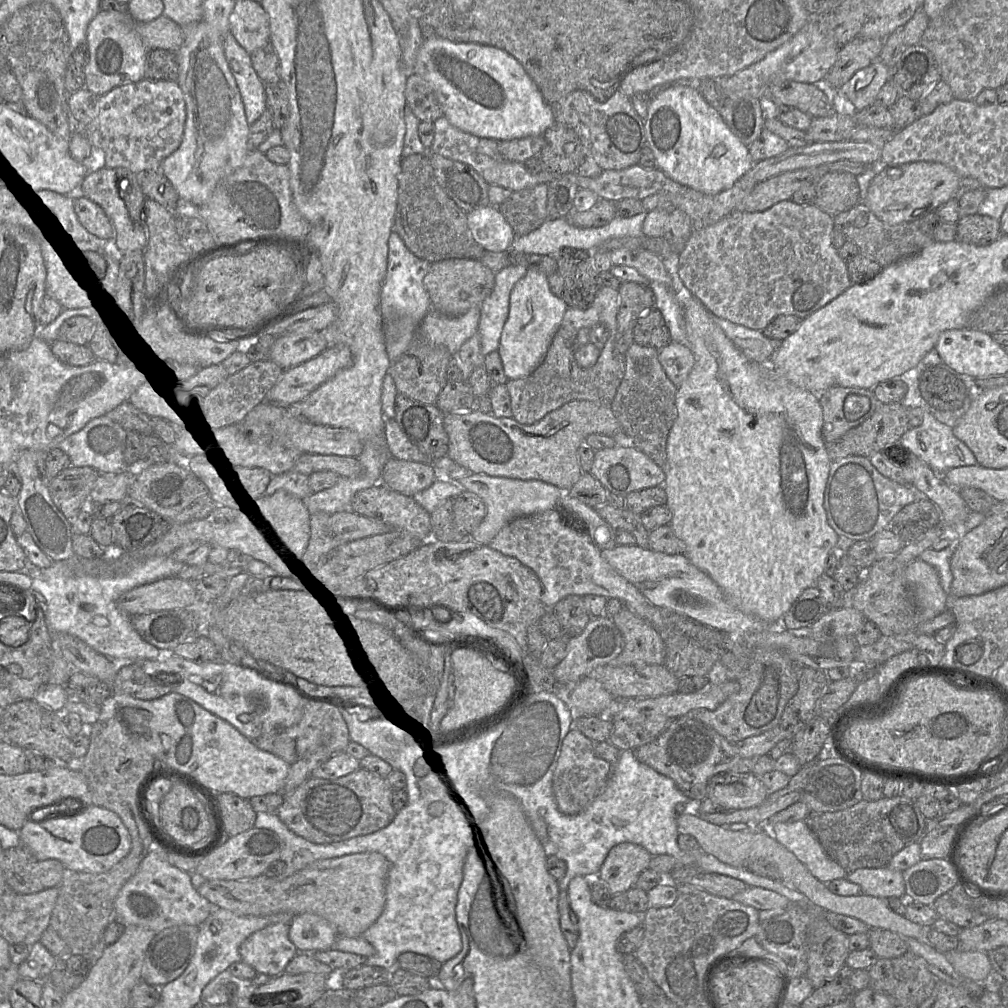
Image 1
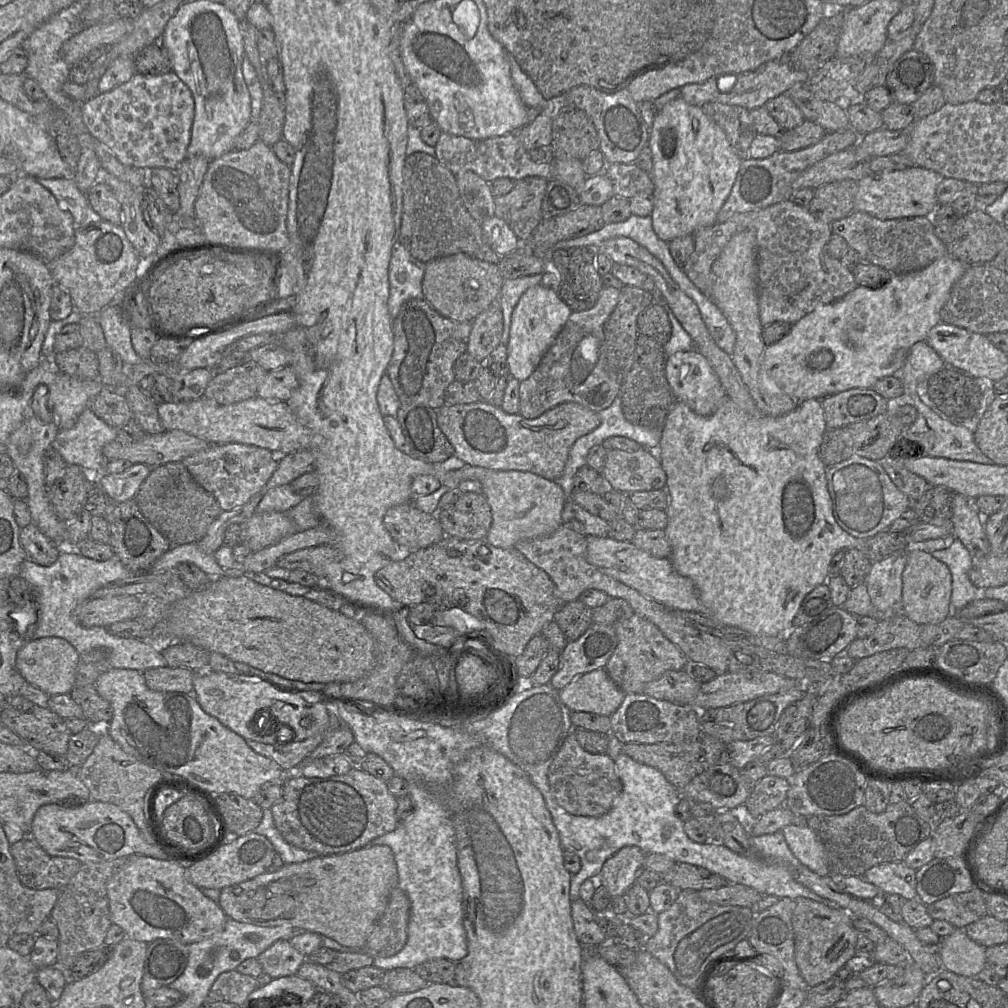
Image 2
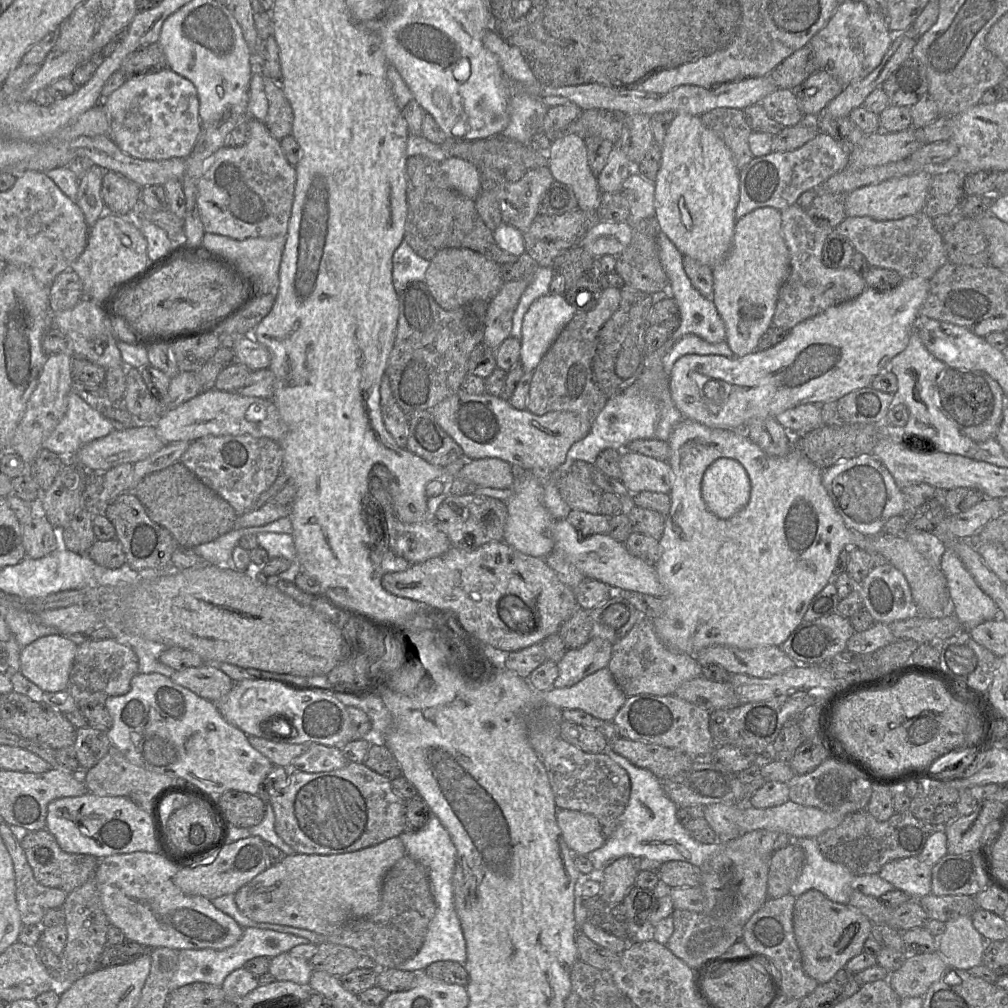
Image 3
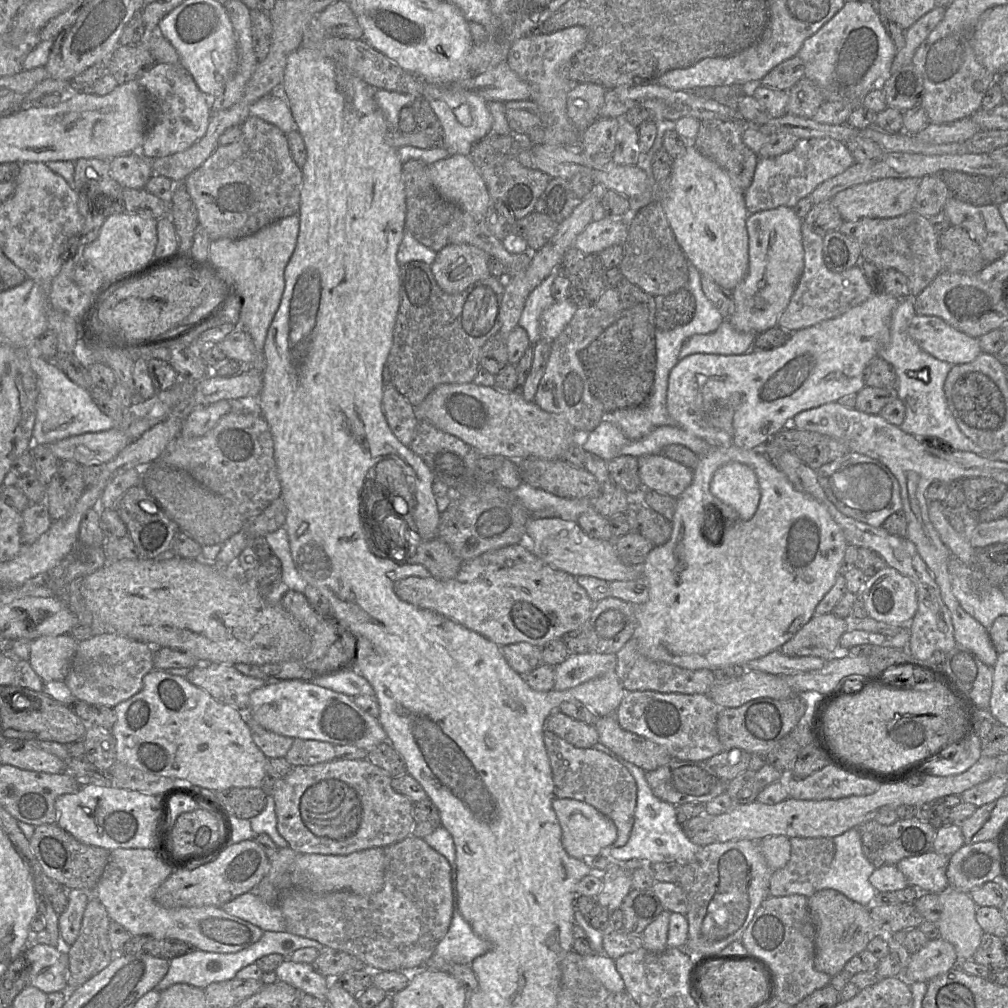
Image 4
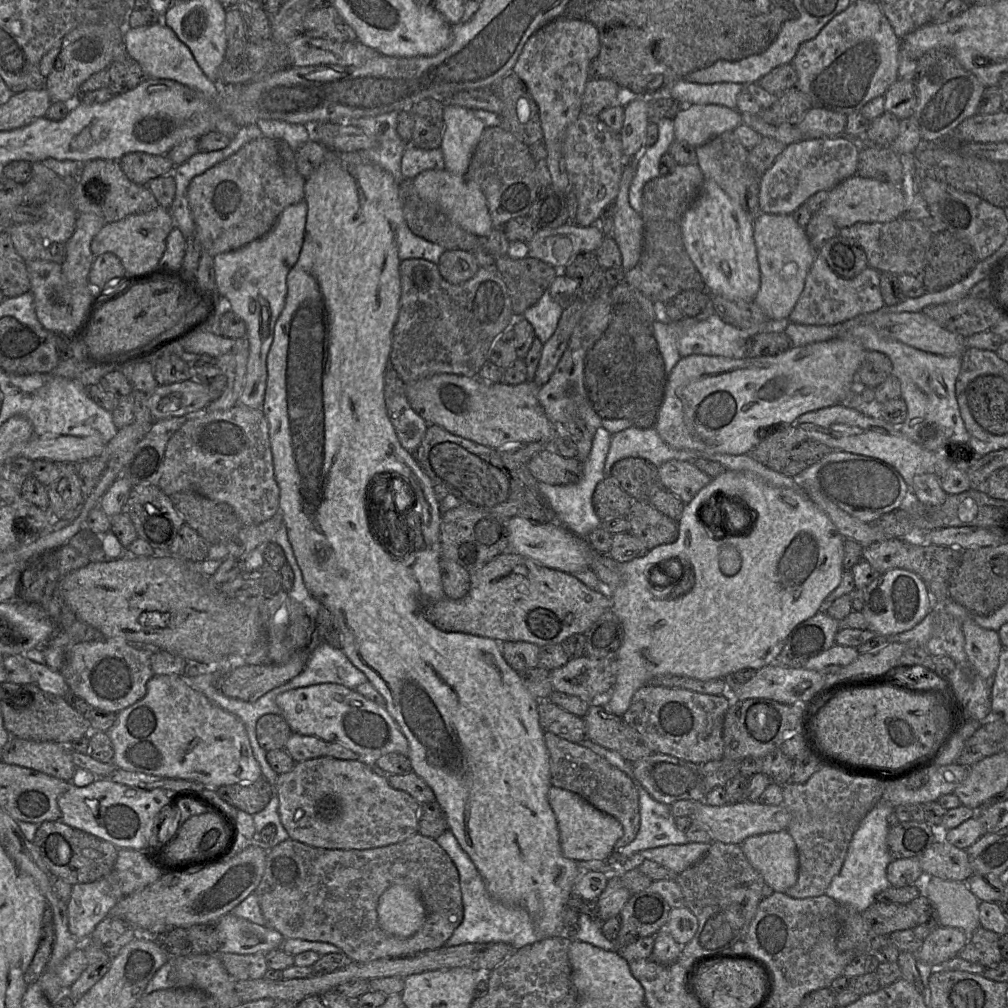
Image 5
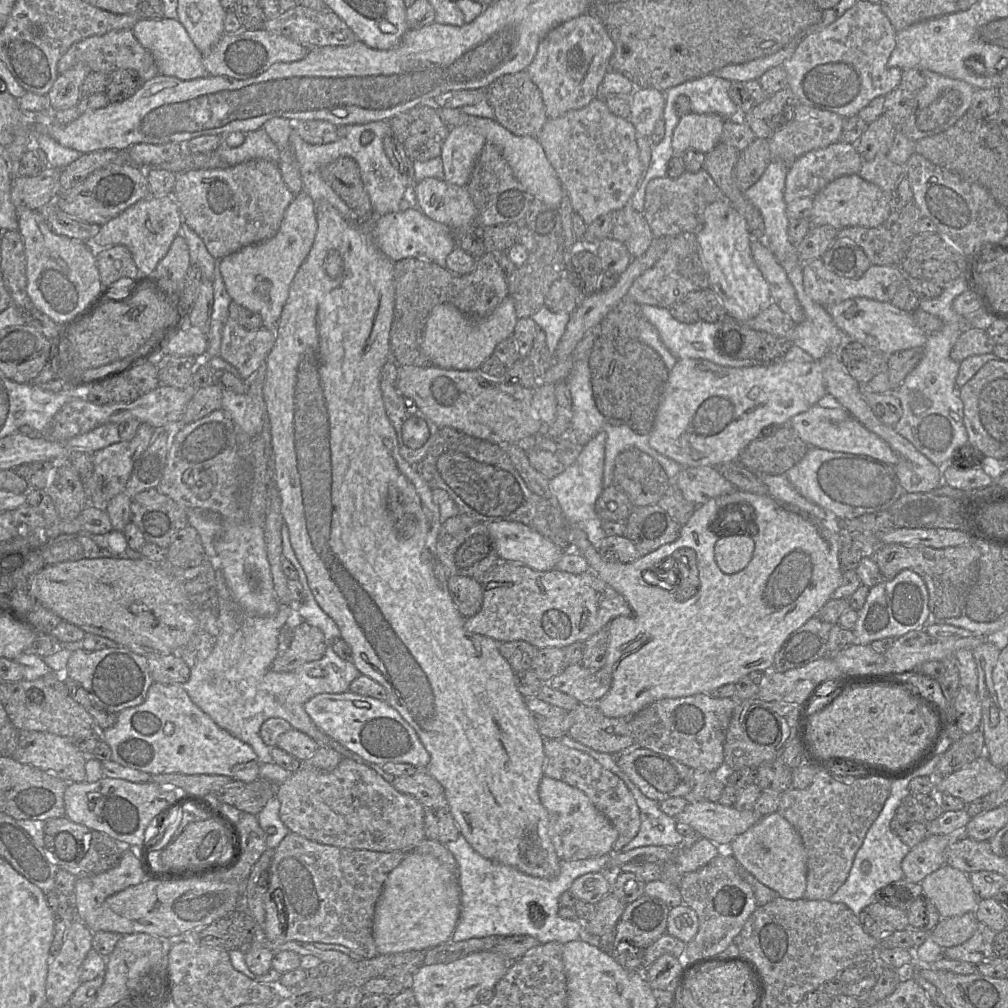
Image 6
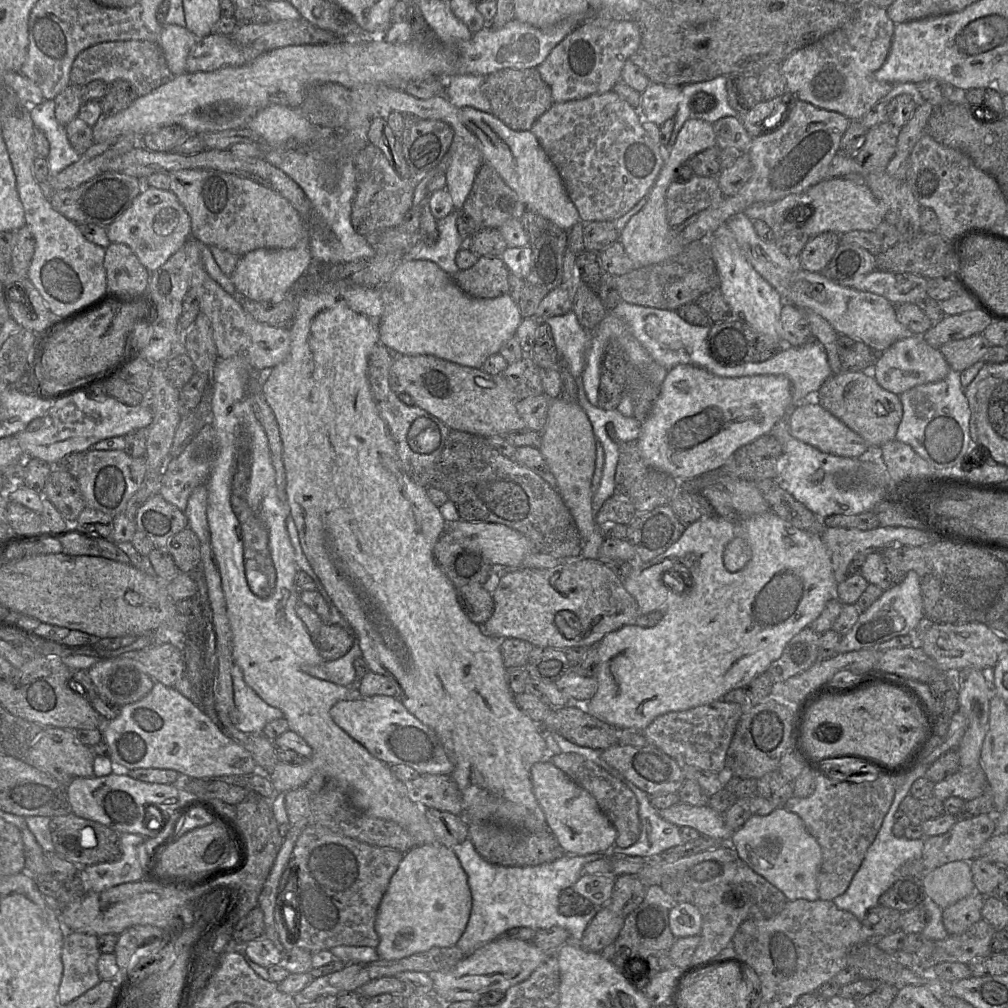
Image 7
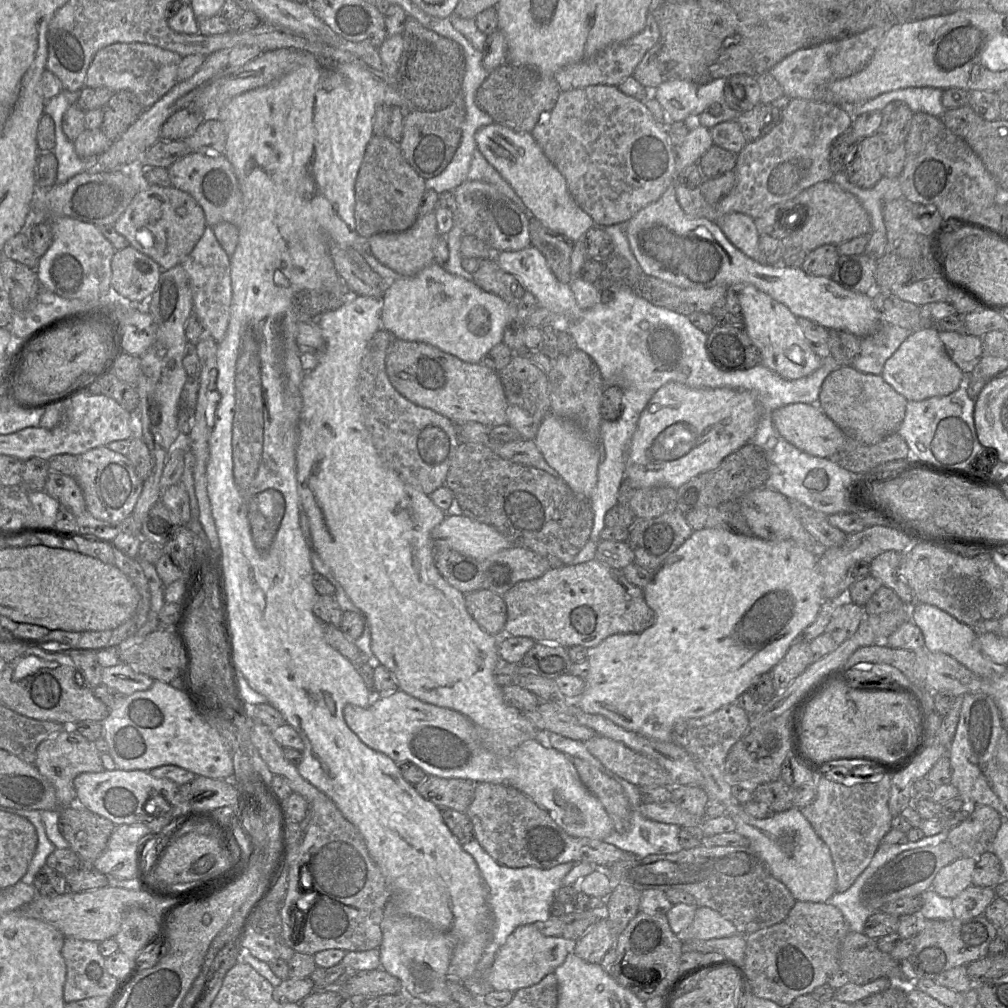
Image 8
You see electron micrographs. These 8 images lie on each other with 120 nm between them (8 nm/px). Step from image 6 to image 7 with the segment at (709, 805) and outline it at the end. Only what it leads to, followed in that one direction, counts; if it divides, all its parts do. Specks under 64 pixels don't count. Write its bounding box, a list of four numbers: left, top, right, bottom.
[658,802,735,843]

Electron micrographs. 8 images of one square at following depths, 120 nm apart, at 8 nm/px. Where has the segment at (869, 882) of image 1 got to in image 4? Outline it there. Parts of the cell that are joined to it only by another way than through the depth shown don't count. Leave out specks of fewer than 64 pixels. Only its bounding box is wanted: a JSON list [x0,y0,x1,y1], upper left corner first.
[896,851,950,894]

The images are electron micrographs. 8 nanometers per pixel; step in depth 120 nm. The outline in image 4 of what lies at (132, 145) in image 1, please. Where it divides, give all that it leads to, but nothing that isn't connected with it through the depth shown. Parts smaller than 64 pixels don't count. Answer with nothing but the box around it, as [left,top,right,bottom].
[137,63,211,159]

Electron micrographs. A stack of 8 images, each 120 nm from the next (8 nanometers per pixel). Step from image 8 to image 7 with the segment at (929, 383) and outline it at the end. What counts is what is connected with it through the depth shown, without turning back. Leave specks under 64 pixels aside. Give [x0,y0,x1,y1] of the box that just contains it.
[871,333,950,395]

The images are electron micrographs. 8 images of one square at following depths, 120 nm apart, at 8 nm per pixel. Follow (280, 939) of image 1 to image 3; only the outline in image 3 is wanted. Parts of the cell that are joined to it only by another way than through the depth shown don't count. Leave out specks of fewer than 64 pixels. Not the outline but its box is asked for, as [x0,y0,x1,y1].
[268,952,313,987]

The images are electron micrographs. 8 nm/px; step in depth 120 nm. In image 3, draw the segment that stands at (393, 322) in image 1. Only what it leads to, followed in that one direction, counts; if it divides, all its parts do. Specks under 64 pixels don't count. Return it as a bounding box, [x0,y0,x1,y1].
[392,241,430,292]

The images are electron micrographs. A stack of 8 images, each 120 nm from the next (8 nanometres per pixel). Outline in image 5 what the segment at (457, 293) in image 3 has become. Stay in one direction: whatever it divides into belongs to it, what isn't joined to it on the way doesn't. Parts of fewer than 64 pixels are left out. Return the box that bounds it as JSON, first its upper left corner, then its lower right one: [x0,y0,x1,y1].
[437,249,479,284]

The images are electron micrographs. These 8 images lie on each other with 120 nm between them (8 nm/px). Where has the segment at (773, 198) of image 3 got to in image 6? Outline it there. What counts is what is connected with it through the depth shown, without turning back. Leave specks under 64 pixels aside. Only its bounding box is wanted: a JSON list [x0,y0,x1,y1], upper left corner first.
[784,140,862,204]

